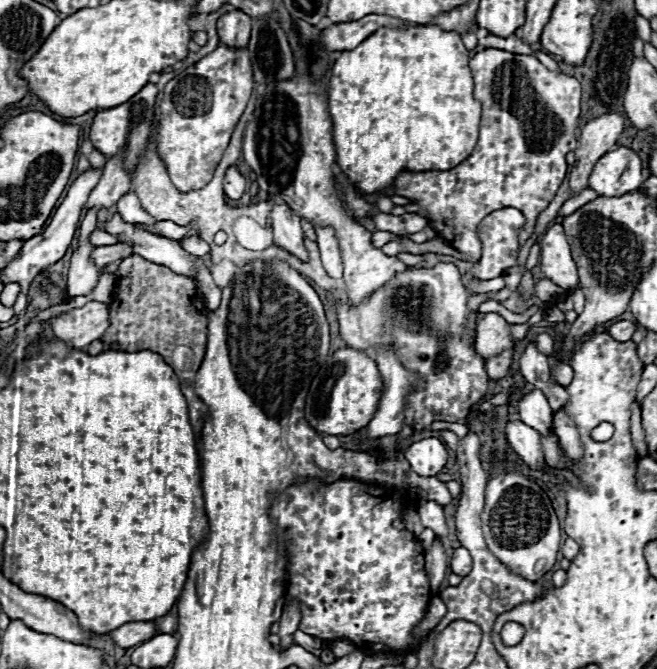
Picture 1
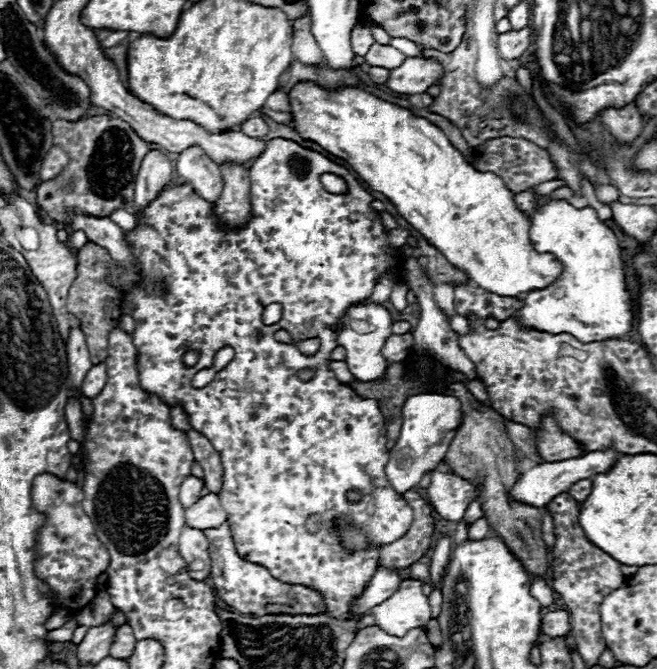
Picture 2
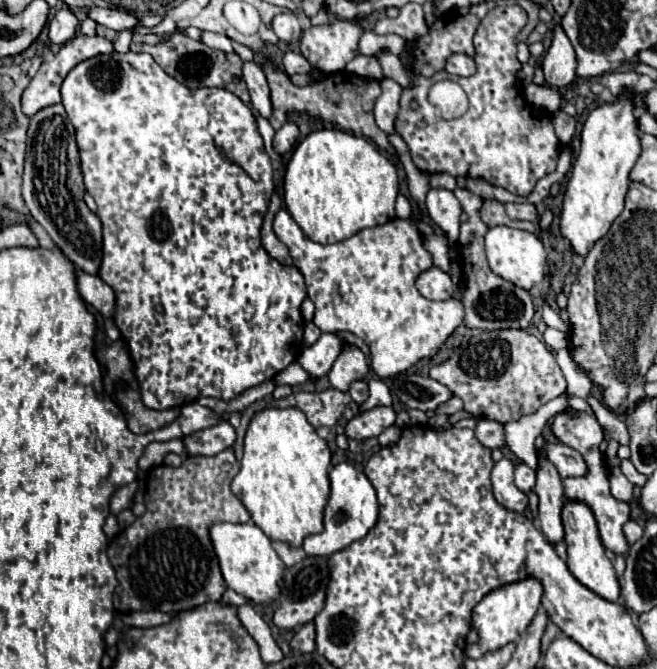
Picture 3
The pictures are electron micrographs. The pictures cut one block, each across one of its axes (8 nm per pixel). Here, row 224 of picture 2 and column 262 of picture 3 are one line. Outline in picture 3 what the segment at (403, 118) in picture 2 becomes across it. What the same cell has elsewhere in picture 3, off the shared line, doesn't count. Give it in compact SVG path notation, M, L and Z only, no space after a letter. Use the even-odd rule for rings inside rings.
M268 408L258 412L244 438L244 456L240 462L240 472L232 480L234 496L246 506L254 524L264 530L264 534L274 542L290 542L300 548L302 540L310 534L318 534L324 528L324 506L330 496L330 450L326 442L316 434L306 416L298 408Z

